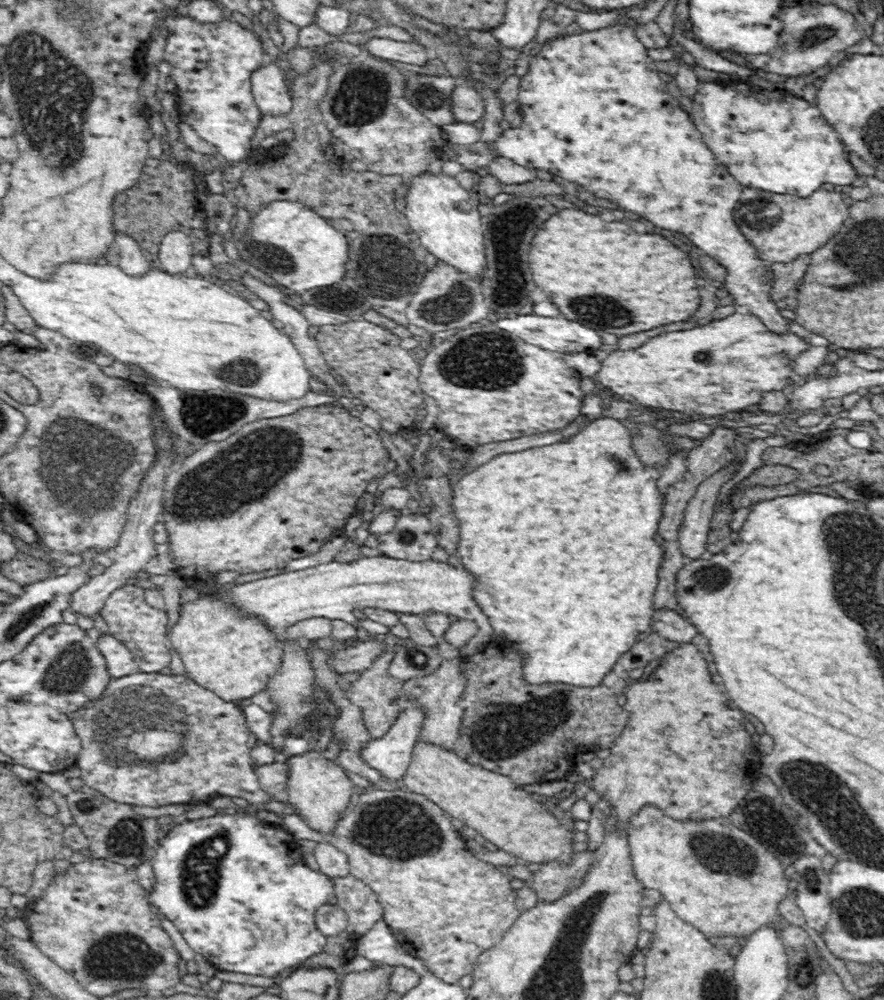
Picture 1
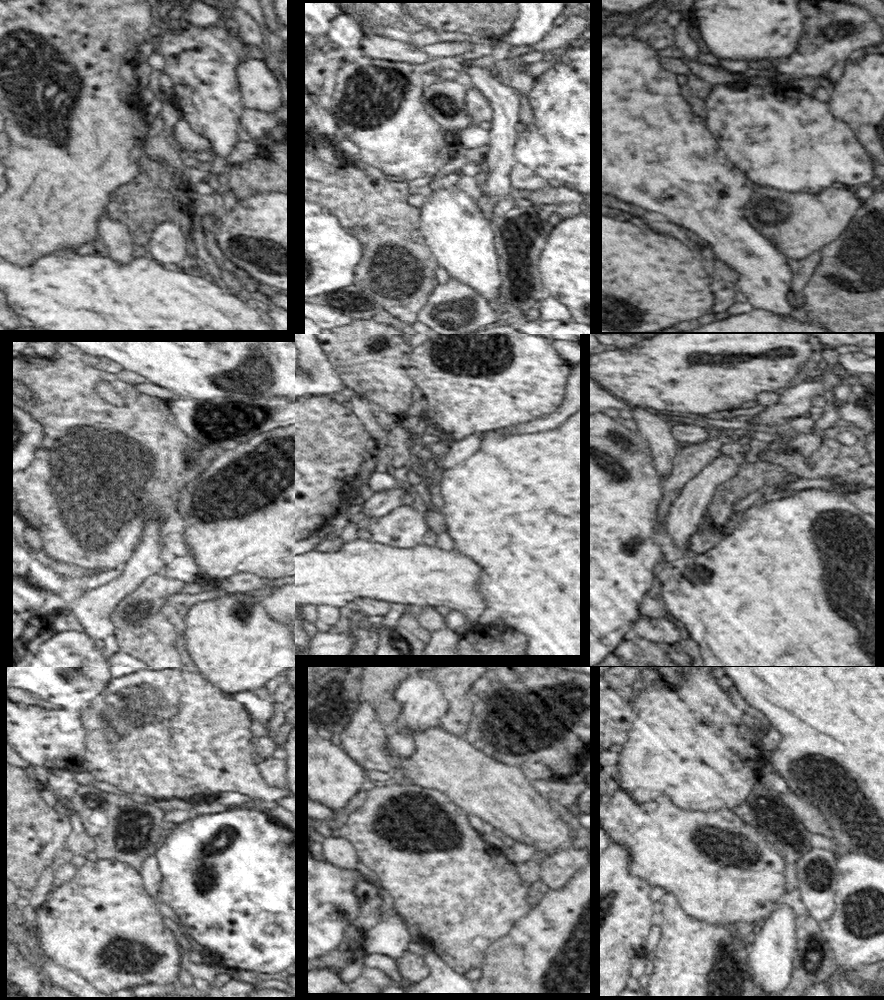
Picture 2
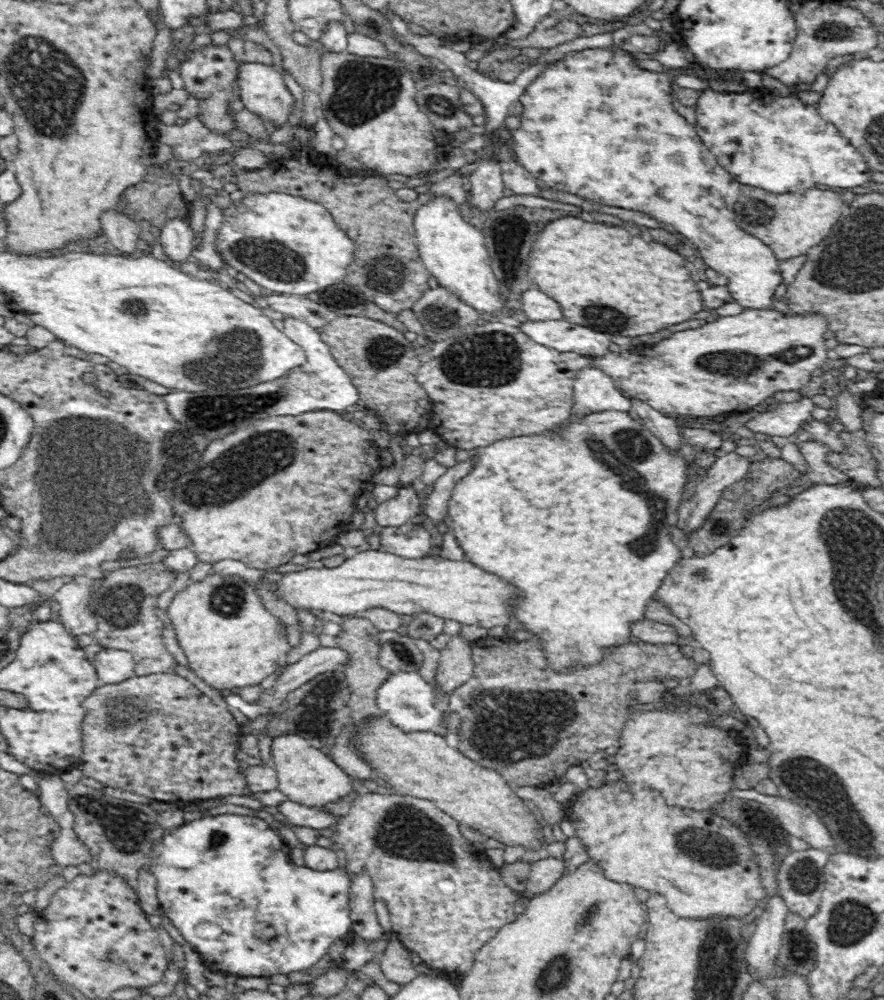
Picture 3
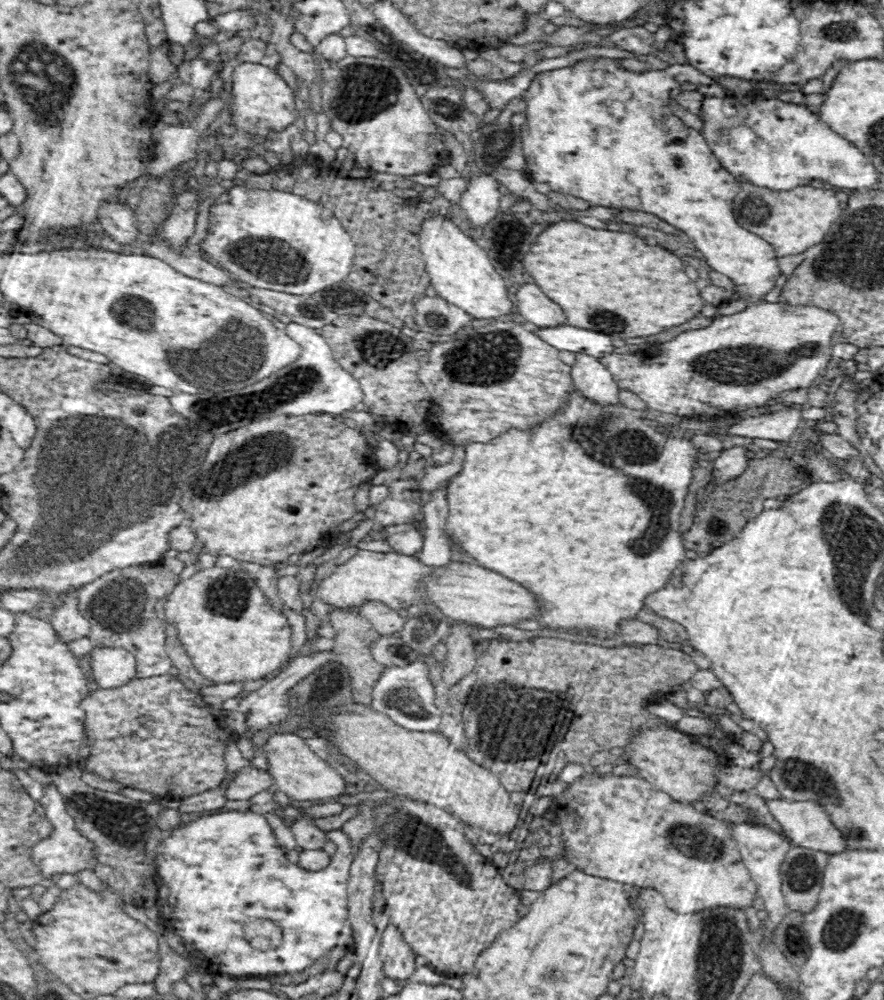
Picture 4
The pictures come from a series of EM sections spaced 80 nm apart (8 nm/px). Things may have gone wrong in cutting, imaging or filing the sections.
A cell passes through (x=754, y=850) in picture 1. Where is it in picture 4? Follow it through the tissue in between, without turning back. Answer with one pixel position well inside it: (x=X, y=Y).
(x=621, y=828)

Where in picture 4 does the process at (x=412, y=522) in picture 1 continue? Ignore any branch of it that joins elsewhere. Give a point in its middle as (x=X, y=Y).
(x=404, y=539)

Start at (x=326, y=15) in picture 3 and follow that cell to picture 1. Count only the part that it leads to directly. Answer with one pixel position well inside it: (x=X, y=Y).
(x=299, y=8)

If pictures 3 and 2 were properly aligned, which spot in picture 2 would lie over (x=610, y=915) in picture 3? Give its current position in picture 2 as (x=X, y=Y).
(x=620, y=911)

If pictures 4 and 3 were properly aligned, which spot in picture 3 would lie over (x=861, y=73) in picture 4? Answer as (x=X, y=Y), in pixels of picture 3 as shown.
(x=861, y=73)

